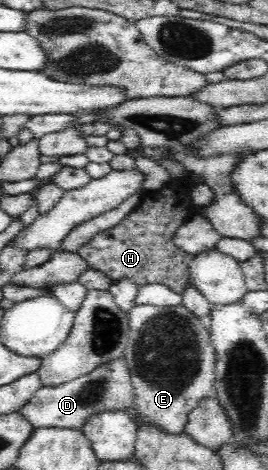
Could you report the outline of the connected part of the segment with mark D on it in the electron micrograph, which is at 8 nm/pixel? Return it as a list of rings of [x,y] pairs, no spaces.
[[[119,357],[115,360],[103,363],[100,367],[86,375],[67,381],[62,385],[52,387],[42,386],[32,399],[24,403],[22,409],[17,413],[24,415],[24,418],[35,427],[59,427],[60,429],[82,429],[88,417],[100,413],[100,411],[112,411],[112,409],[127,411],[130,405],[135,402],[134,384],[131,380],[131,373],[126,358]]]

